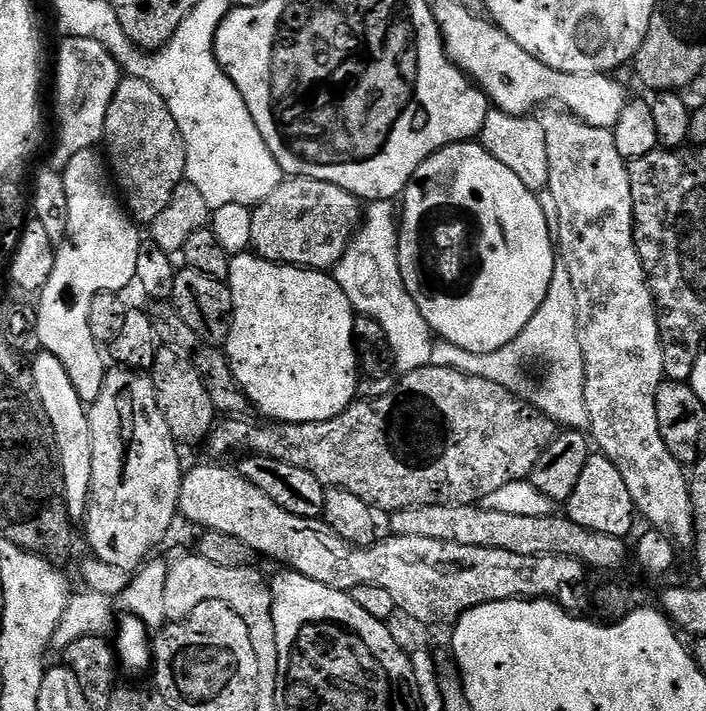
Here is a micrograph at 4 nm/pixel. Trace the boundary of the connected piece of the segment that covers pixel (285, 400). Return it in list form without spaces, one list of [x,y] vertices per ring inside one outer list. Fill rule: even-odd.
[[[241,254],[230,259],[230,274],[227,286],[232,291],[232,329],[222,345],[222,351],[230,362],[230,370],[240,389],[248,395],[249,405],[261,412],[261,417],[272,422],[286,424],[309,424],[334,418],[346,411],[349,404],[357,399],[356,384],[358,381],[358,349],[354,339],[354,322],[356,316],[352,304],[346,298],[342,286],[338,286],[335,275],[328,272],[315,272],[313,268],[295,268],[293,264],[275,264],[255,254]]]

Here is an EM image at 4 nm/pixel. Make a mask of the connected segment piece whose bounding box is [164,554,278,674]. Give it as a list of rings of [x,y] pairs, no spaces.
[[[191,554],[184,556],[175,565],[169,567],[166,578],[164,601],[168,620],[185,620],[192,612],[192,605],[202,602],[226,602],[232,605],[234,614],[246,622],[250,630],[250,643],[254,645],[254,658],[258,658],[258,670],[261,674],[275,673],[278,662],[278,642],[274,638],[274,614],[272,613],[272,585],[269,577],[259,572],[259,567],[242,569],[216,566],[206,558]]]

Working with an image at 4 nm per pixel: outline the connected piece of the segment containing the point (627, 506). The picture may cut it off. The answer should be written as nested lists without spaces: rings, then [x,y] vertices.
[[[602,454],[589,455],[586,467],[578,477],[578,486],[574,486],[574,494],[570,494],[566,501],[566,514],[578,522],[578,526],[586,526],[586,530],[598,530],[598,534],[621,538],[628,538],[638,521],[634,498],[630,498],[630,490],[618,466],[614,466],[614,462]]]

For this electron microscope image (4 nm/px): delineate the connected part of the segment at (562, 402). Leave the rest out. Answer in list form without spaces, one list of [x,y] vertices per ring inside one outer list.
[[[557,255],[554,274],[550,278],[550,290],[546,290],[546,298],[542,306],[526,322],[523,330],[506,346],[496,352],[471,352],[462,350],[462,346],[454,346],[454,342],[437,339],[430,350],[430,365],[433,368],[458,370],[458,374],[470,374],[474,378],[486,378],[506,390],[519,393],[520,368],[524,372],[536,371],[537,380],[525,386],[523,395],[529,404],[564,430],[584,430],[588,428],[588,411],[586,410],[586,370],[582,358],[582,342],[578,342],[578,298],[574,294],[574,285],[570,278],[570,270],[566,266],[566,258]]]

